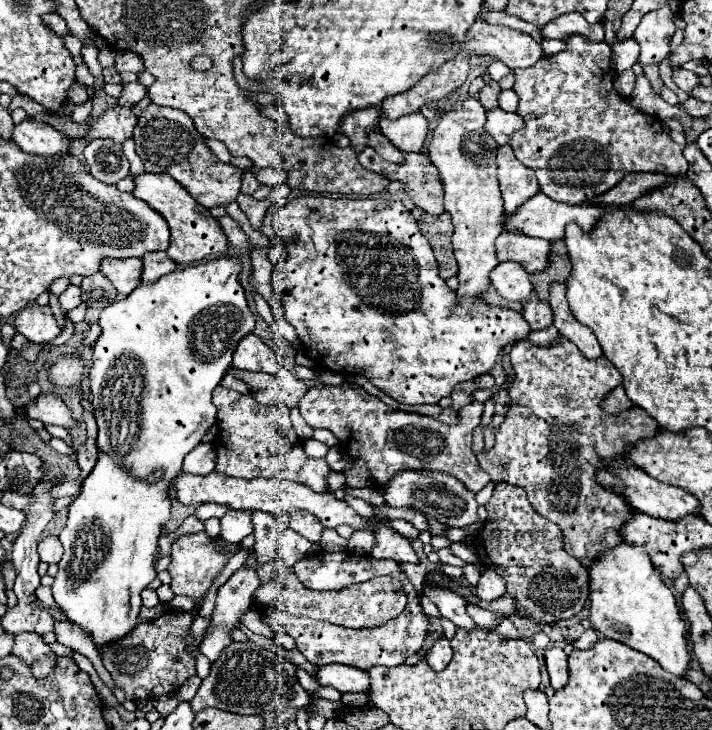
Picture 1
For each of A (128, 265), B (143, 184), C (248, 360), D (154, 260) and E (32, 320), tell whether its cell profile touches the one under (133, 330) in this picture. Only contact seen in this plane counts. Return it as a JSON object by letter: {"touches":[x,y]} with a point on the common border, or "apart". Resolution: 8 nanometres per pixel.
{"A":{"touches":[131,291]},"B":{"touches":[196,262]},"C":{"touches":[236,346]},"D":{"touches":[158,278]},"E":"apart"}

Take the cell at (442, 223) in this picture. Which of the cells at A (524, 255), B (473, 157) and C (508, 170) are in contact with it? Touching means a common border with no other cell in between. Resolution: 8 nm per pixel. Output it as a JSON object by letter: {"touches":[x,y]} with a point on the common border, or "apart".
{"A":"apart","B":{"touches":[451,242]},"C":"apart"}

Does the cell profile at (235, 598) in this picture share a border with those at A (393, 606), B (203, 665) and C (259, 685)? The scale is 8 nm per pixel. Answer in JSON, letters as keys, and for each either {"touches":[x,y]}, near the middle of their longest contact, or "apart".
{"A":{"touches":[255,572]},"B":{"touches":[204,655]},"C":{"touches":[222,652]}}

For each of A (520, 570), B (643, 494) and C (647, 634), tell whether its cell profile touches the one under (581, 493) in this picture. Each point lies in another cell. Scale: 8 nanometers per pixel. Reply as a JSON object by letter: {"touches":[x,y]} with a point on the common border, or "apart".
{"A":{"touches":[545,518]},"B":{"touches":[612,488]},"C":{"touches":[605,553]}}

